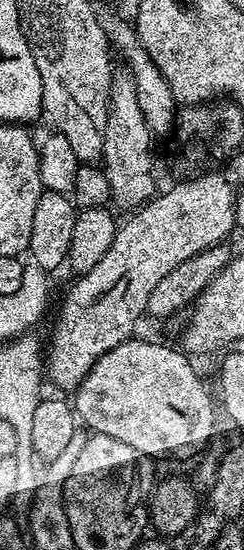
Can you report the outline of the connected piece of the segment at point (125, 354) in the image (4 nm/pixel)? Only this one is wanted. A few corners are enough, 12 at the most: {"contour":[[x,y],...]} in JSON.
{"contour":[[135,336],[93,364],[78,421],[191,458],[217,406],[182,349]]}

